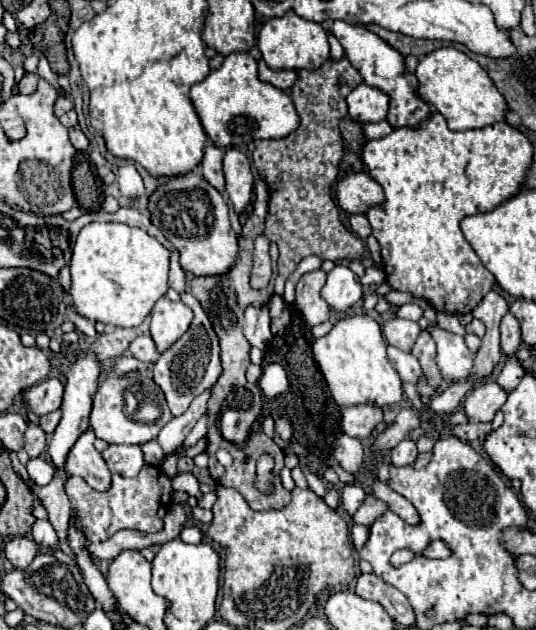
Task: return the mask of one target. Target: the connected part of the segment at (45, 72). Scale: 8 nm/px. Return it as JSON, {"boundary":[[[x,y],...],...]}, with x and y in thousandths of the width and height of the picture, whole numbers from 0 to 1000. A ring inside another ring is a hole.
{"boundary":[[[76,92],[76,95],[73,95],[73,111],[69,111],[69,117],[73,117],[76,124],[84,124],[91,133],[99,133],[103,140],[110,137],[110,130],[106,130],[106,117],[91,108],[91,102],[88,102],[88,95],[84,95],[84,92]]]}

